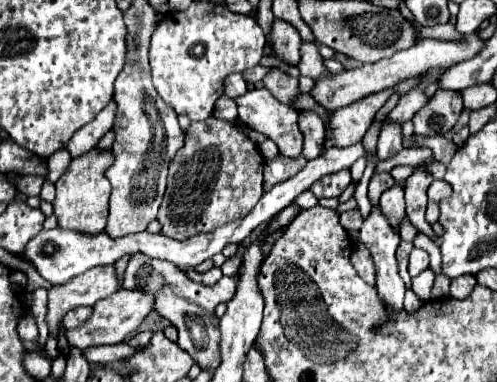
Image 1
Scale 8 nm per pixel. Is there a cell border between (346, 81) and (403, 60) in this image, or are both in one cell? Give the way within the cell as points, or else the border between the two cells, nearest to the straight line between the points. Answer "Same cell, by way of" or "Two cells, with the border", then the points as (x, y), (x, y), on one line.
Same cell, by way of (374, 74)

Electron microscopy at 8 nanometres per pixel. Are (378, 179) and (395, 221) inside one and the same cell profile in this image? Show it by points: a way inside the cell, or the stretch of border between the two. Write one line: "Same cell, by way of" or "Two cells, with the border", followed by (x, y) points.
Two cells, with the border (378, 205), (380, 197), (383, 195), (383, 192), (397, 184)

